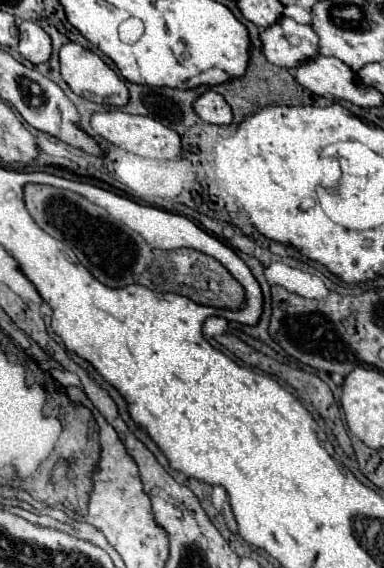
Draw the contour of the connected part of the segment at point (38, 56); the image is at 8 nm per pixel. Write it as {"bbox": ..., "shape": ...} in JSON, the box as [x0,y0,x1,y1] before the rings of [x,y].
{"bbox":[18,21,52,65],"shape":[[[22,21],[20,23],[20,47],[18,47],[18,51],[32,65],[38,65],[38,63],[44,63],[50,59],[52,41],[40,25],[36,25],[32,21]]]}

